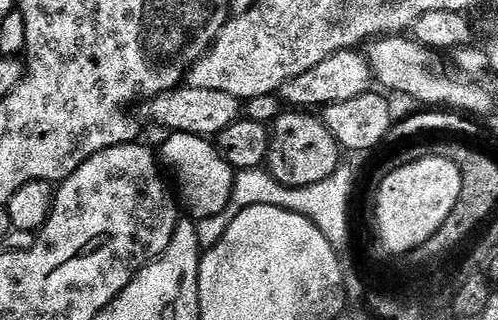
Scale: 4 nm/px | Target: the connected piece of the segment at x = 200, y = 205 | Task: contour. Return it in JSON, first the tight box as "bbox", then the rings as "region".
{"bbox":[160,132,236,222],"region":[[[170,132],[167,137],[162,144],[160,160],[165,167],[166,164],[170,167],[170,172],[174,175],[174,184],[178,187],[176,196],[181,207],[185,211],[187,208],[191,212],[187,213],[198,222],[220,214],[220,210],[224,210],[224,206],[228,206],[232,198],[236,170],[228,162],[224,162],[217,147],[205,136]]]}

